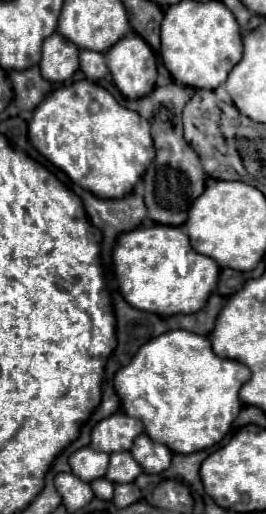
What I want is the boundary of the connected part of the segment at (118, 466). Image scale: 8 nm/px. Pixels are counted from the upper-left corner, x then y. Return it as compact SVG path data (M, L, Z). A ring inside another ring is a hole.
M128 451L110 455L110 465L106 473L106 479L110 483L132 483L140 473L142 473L142 467L132 459Z

